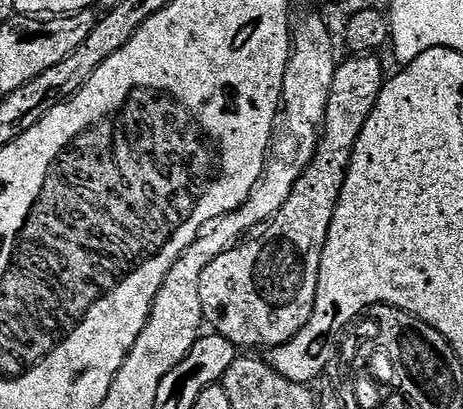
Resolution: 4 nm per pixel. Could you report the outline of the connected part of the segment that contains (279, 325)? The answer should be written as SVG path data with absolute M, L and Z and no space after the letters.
M353 55L349 59L343 64L341 61L334 69L332 94L328 98L326 122L322 125L318 153L296 182L288 202L284 202L284 206L278 215L273 217L263 236L255 235L253 237L255 240L251 244L242 242L220 254L220 258L208 262L208 266L204 266L204 274L200 274L202 319L209 327L210 324L214 327L211 329L217 335L228 338L228 342L232 342L235 349L269 350L287 344L306 325L314 309L324 242L328 242L328 230L336 214L336 206L340 198L340 190L344 186L344 178L348 174L352 150L356 146L356 138L360 138L360 130L364 130L364 122L368 122L368 114L372 114L376 106L376 98L380 98L380 90L384 83L382 64L378 61L377 55Z

